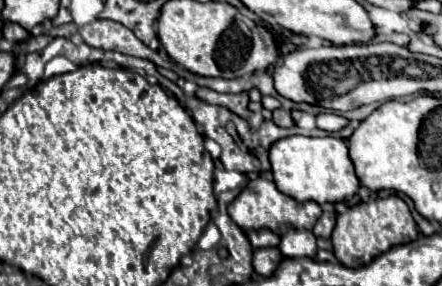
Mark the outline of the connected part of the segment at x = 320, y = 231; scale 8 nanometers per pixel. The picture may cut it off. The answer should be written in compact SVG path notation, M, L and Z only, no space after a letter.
M324 213L320 219L318 219L318 223L314 225L314 229L312 229L312 233L316 235L316 237L330 237L330 233L332 233L332 229L334 229L334 223L336 223L336 215L334 213Z

